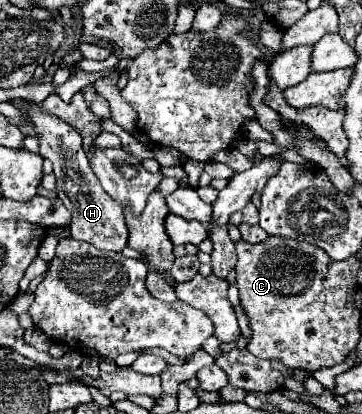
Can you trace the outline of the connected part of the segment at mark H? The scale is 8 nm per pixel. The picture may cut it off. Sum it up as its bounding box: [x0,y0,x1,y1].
[24,99,128,253]

